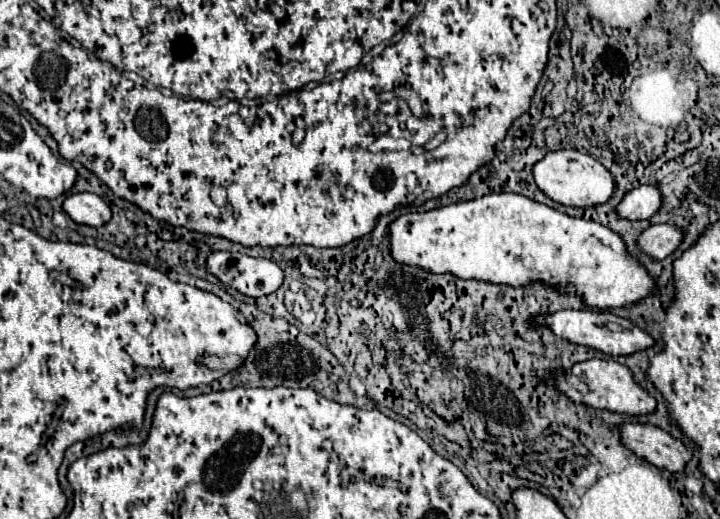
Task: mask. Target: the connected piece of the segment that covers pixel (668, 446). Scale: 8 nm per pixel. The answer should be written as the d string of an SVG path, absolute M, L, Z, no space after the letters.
M624 424L620 426L620 438L638 458L644 458L646 462L670 472L682 472L692 458L692 452L682 444L682 440L672 438L668 432L652 424Z

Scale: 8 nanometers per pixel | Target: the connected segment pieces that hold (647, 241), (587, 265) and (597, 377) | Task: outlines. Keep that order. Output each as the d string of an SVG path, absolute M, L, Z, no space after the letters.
M656 224L642 232L638 244L654 260L664 260L678 250L680 240L684 240L684 232L680 232L680 228L672 228L672 224Z
M486 194L470 202L456 202L422 214L404 214L390 224L390 244L392 256L398 262L422 266L434 274L452 272L458 278L474 278L510 286L526 286L534 280L544 280L560 286L566 294L580 294L586 304L596 306L598 310L624 308L658 294L656 280L628 252L618 232L592 220L570 218L568 214L520 194Z
M588 360L574 364L558 378L558 390L564 392L570 400L588 404L598 410L610 410L628 416L652 414L656 410L656 400L634 380L632 370L614 360Z

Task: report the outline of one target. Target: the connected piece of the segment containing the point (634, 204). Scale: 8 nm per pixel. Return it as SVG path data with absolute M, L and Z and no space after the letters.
M640 186L628 192L616 210L628 220L648 220L660 210L660 204L664 204L664 196L658 186Z

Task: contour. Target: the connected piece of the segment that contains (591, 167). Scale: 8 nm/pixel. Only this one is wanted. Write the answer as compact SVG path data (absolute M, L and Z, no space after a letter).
M556 150L548 152L544 160L540 160L534 170L534 180L538 188L552 198L554 202L560 202L564 206L576 206L576 208L590 208L590 206L600 206L608 202L614 196L616 190L616 180L612 172L608 172L598 160L592 156L578 152L578 150Z

